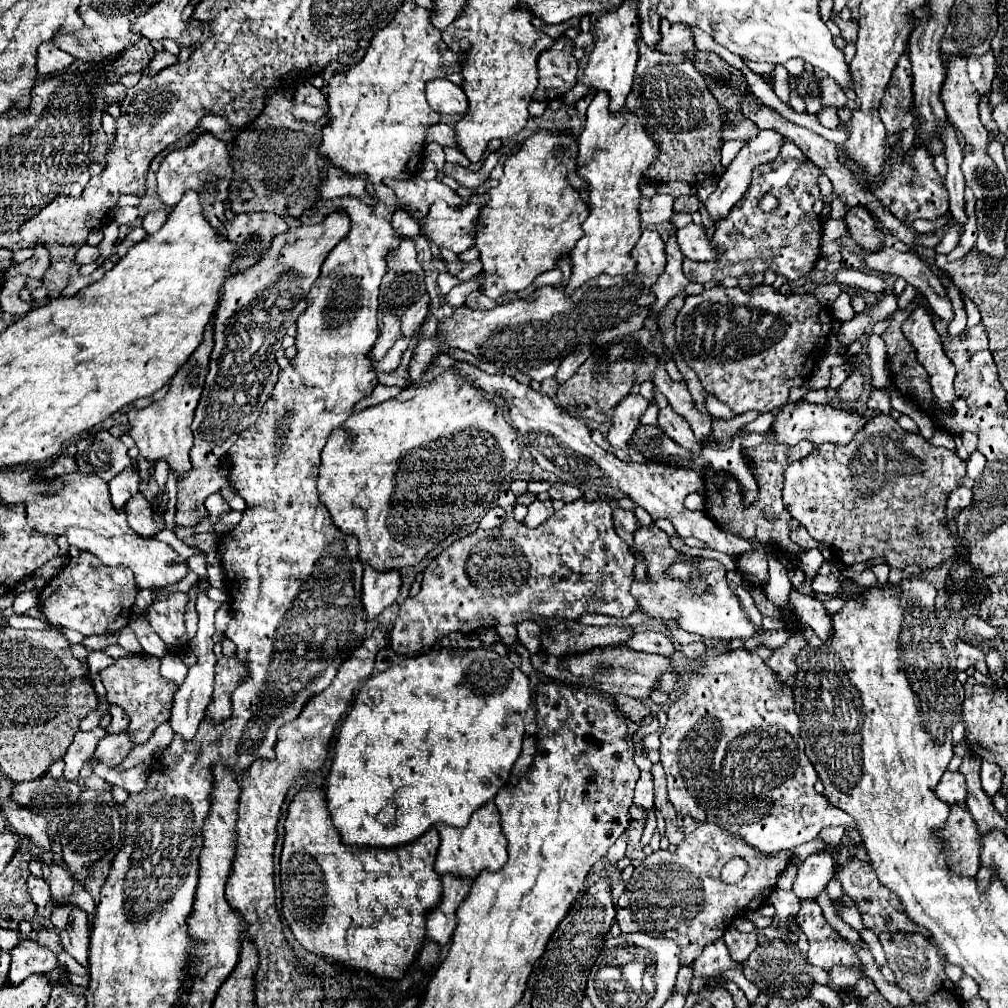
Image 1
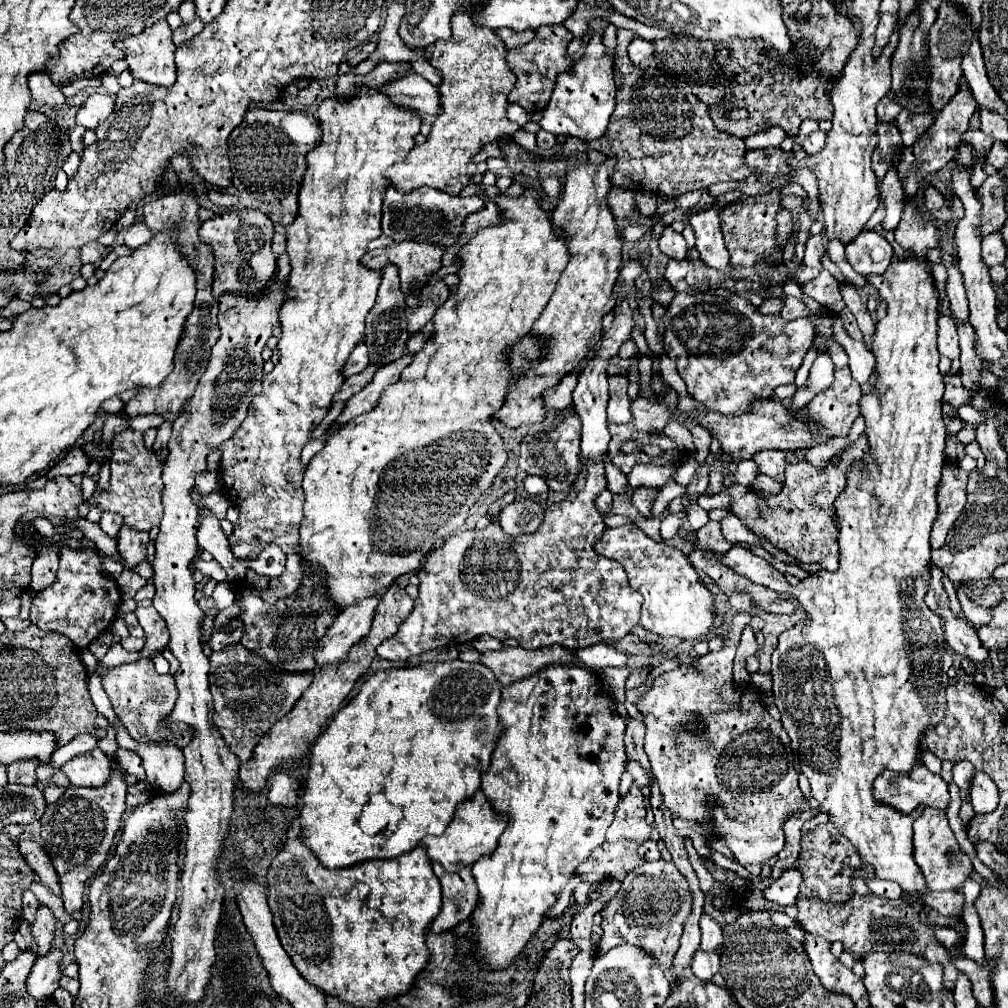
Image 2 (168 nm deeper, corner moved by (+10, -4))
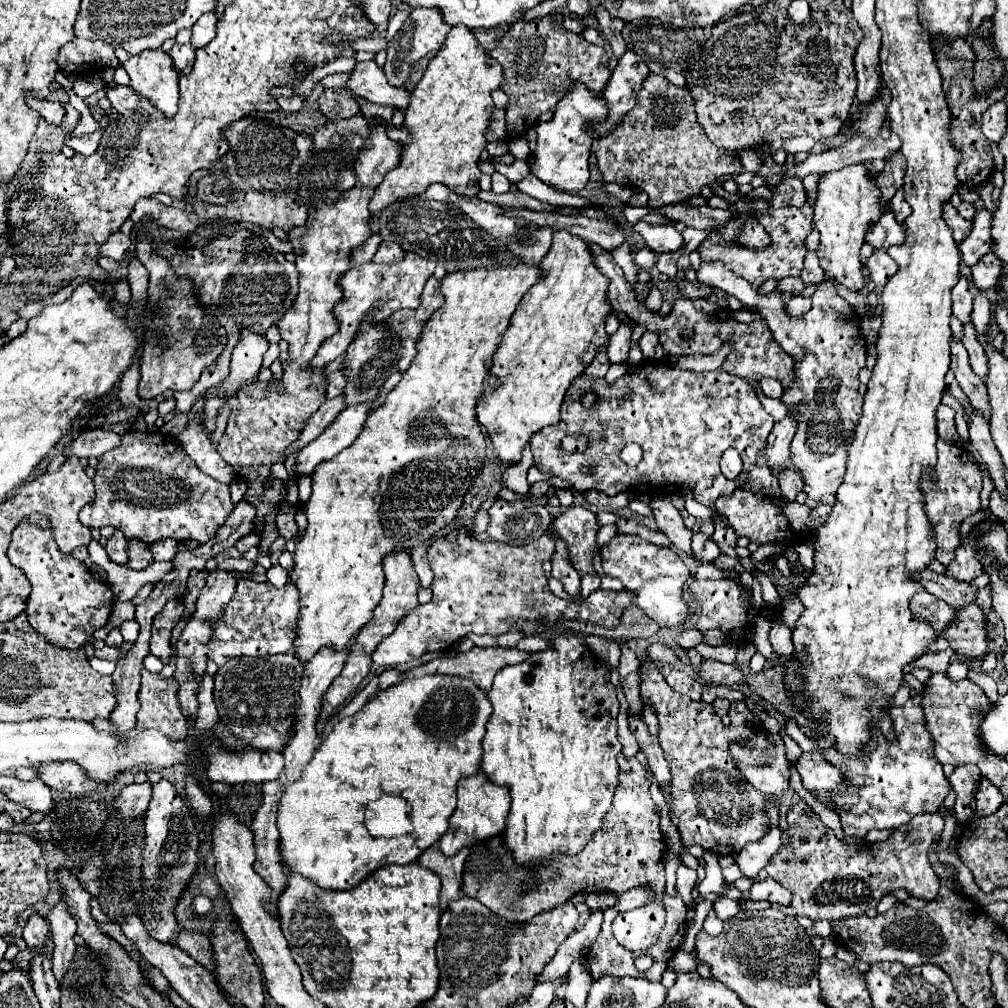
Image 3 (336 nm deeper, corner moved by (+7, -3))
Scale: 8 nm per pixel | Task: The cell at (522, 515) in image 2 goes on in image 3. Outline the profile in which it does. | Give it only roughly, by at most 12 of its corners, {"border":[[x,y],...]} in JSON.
{"border":[[497,498],[489,538],[509,546],[537,540],[553,522],[529,498]]}

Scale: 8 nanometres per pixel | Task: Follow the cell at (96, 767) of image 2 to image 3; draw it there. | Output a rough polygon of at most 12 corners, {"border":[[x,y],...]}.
{"border":[[75,762],[43,764],[37,776],[53,790],[81,796],[97,790]]}

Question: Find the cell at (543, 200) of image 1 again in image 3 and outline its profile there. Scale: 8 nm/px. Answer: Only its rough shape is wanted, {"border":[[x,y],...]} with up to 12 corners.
{"border":[[537,266],[451,272],[417,356],[311,476],[295,654],[371,620],[455,520]]}

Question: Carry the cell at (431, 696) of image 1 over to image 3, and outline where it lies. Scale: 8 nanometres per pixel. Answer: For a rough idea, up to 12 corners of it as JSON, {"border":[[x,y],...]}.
{"border":[[377,692],[279,800],[283,868],[415,862],[481,764],[487,694]]}

